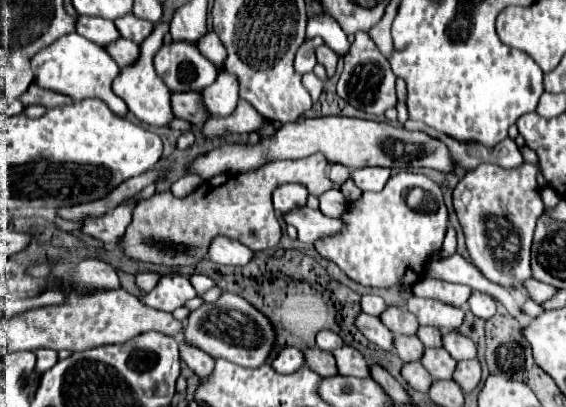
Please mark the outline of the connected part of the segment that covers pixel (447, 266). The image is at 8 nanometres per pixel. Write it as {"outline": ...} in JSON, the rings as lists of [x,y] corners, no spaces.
{"outline":[[[458,252],[436,260],[436,262],[428,262],[424,276],[428,278],[436,278],[436,280],[444,280],[444,282],[458,282],[458,284],[466,284],[474,290],[487,293],[494,298],[498,298],[504,305],[506,310],[516,319],[524,316],[520,305],[514,300],[509,290],[498,286],[498,284],[491,282],[484,278],[478,268],[474,264],[470,264],[464,256],[460,256]]]}

